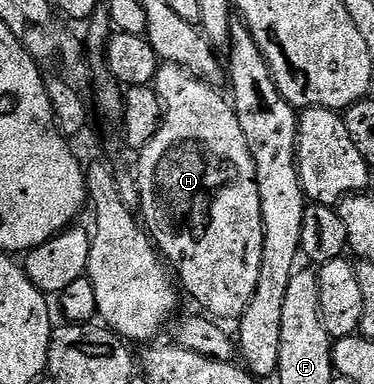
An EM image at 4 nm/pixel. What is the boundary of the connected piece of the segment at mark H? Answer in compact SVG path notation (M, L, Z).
M163 63L154 75L152 87L162 99L162 124L152 142L148 142L136 156L141 219L155 249L168 264L170 259L169 267L178 271L187 294L203 308L201 311L222 322L233 321L242 315L252 298L252 285L260 278L262 265L258 179L254 176L254 159L248 150L244 130L240 130L231 101L227 97L225 100L215 85L205 84L180 66Z

